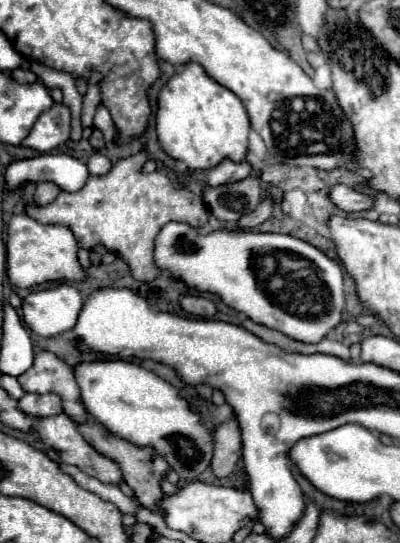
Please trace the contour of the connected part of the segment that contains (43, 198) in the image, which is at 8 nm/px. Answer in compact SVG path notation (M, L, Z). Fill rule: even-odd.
M38 182L38 188L36 188L36 194L34 194L34 202L44 206L48 202L52 202L56 198L56 194L60 192L60 188L52 182Z

